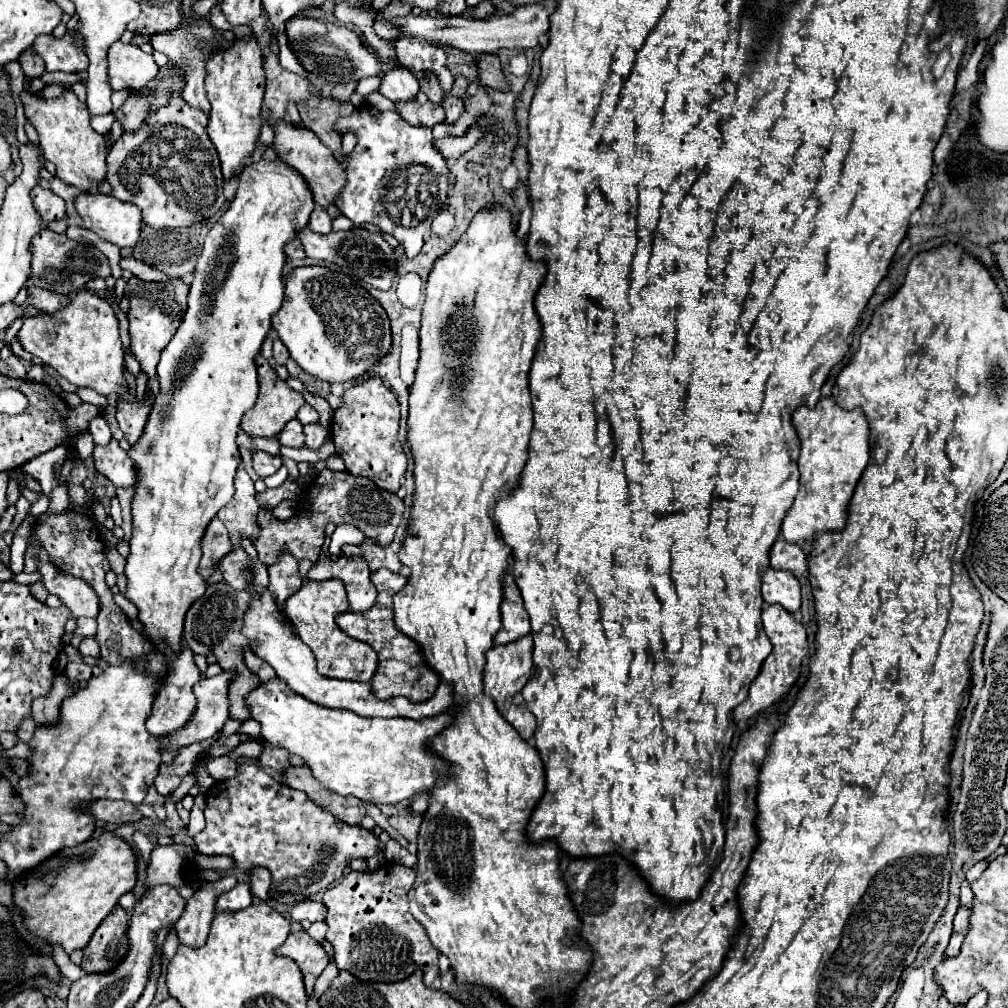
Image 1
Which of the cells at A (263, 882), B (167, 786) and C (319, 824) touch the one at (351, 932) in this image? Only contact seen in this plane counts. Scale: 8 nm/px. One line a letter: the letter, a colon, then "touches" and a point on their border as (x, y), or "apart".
A: apart
B: apart
C: touches (332, 883)

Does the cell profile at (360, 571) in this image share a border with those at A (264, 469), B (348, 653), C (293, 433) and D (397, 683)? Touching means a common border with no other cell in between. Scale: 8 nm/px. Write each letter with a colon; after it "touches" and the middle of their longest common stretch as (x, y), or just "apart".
A: apart
B: touches (343, 583)
C: apart
D: touches (375, 598)

